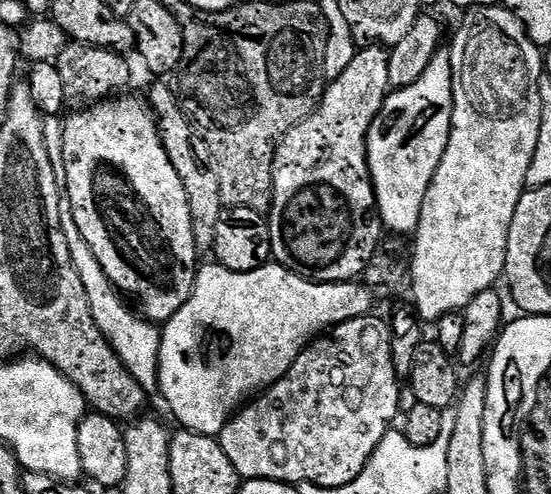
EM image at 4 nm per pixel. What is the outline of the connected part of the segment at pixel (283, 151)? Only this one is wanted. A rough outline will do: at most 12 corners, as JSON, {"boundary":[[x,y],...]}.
{"boundary":[[362,46],[278,143],[272,256],[354,282],[384,239],[366,139],[390,54]]}

